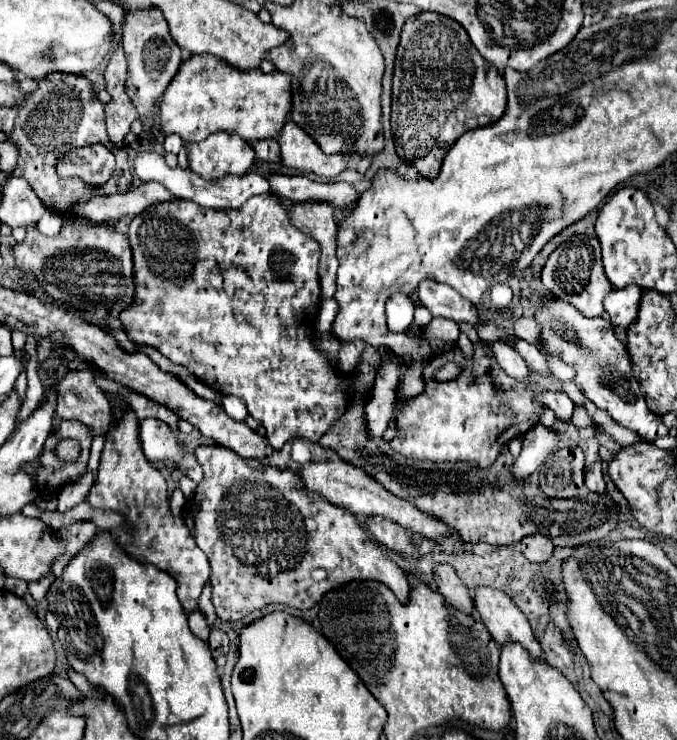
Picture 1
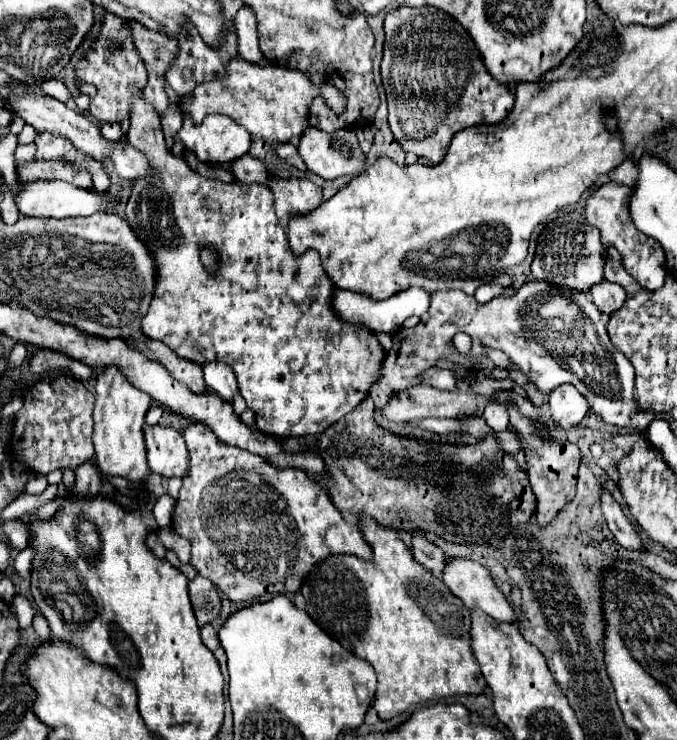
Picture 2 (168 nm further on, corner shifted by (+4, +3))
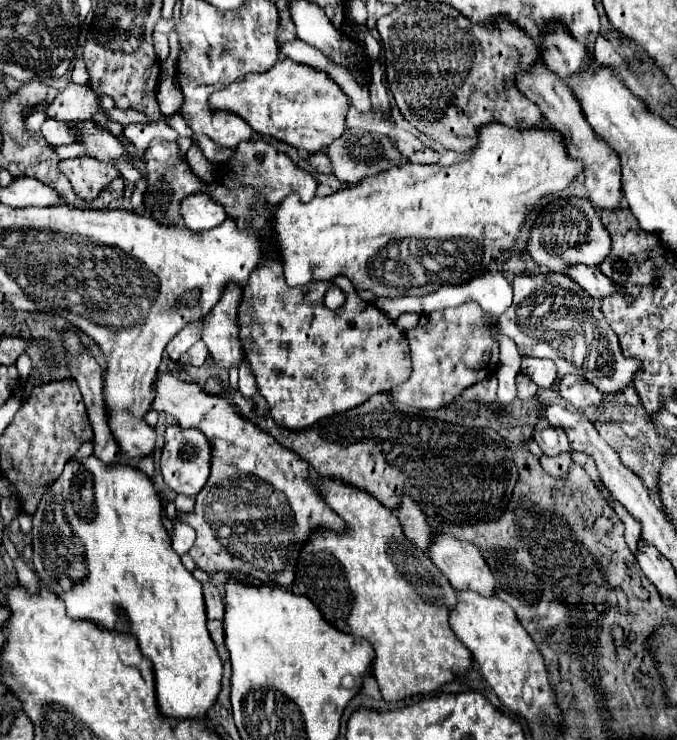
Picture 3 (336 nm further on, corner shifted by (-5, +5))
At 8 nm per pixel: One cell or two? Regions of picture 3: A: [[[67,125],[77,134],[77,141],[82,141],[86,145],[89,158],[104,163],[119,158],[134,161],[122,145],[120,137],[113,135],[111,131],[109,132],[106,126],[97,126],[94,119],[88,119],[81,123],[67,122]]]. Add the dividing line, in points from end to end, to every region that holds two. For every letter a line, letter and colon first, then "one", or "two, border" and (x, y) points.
A: one

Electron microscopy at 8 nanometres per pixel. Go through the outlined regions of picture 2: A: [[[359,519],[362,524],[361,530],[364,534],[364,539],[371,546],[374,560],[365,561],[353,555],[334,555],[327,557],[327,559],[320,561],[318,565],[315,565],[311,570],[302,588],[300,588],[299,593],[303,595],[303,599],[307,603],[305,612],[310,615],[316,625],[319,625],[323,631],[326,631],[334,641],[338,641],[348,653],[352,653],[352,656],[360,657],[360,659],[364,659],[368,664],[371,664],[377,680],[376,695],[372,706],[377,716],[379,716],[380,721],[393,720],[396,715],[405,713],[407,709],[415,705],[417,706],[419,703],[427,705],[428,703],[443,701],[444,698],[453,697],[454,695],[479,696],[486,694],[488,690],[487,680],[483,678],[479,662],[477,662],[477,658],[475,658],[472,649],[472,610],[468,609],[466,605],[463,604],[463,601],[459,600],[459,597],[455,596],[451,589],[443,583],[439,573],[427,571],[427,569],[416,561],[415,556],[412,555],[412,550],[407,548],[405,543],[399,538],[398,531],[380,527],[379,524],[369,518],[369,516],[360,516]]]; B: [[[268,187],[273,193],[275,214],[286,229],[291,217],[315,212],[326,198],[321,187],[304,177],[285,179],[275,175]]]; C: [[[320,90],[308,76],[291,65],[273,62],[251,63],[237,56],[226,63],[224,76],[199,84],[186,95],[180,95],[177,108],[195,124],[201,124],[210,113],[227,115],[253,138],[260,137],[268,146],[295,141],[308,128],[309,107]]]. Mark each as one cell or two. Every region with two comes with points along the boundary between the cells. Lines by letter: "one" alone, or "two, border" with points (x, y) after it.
A: one
B: one
C: one

